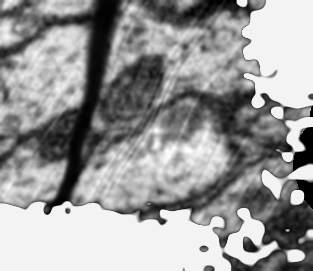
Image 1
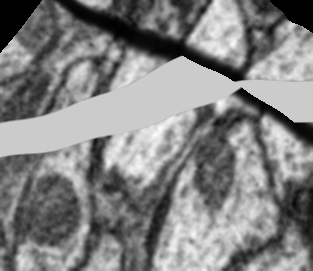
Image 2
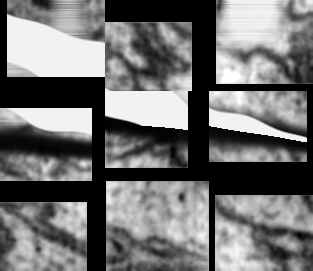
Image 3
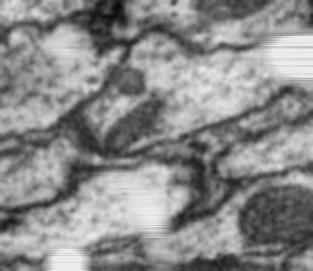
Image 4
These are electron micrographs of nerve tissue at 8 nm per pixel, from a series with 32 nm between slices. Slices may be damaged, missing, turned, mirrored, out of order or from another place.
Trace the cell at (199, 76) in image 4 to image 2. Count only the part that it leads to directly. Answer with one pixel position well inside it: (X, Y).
(220, 196)

